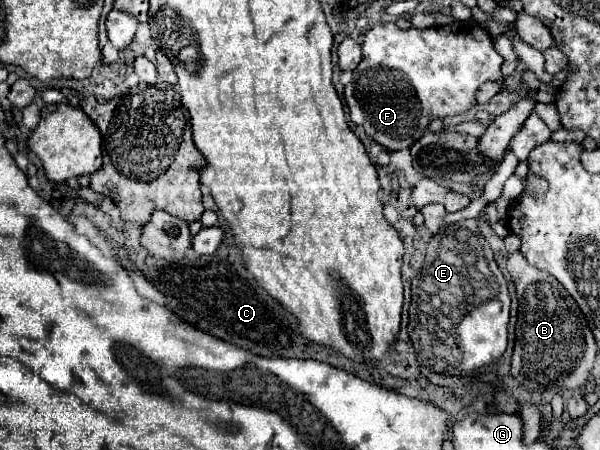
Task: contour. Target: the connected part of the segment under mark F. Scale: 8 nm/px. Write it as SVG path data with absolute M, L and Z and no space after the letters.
M393 22L377 24L363 36L363 60L353 70L351 82L345 86L345 100L351 112L351 122L361 124L365 132L385 150L411 148L423 136L429 122L435 118L457 116L475 104L475 94L483 82L503 82L503 56L493 48L491 34L479 22L451 22L425 30L401 30Z

